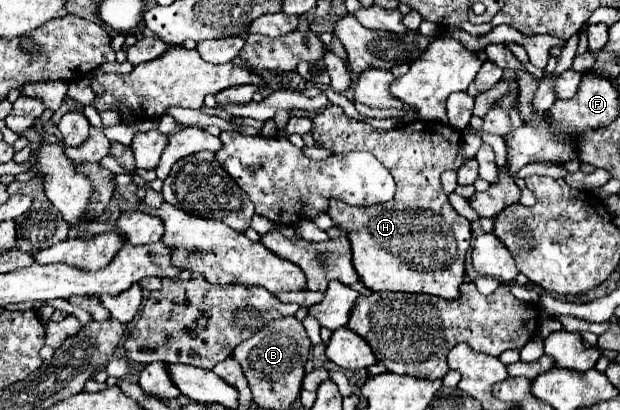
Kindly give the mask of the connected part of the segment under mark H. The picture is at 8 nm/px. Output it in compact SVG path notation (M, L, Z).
M328 105L325 110L316 115L313 118L313 137L317 141L317 147L334 149L334 153L347 153L351 151L356 151L356 149L366 149L370 151L380 163L384 163L384 167L392 173L392 177L396 179L396 197L392 201L388 201L386 205L380 205L380 207L350 207L342 201L332 201L330 203L330 211L328 215L338 223L338 227L342 229L348 229L348 239L352 243L352 253L354 253L354 267L360 275L360 281L370 289L370 291L402 291L402 293L428 293L428 295L436 295L436 297L442 297L442 299L458 299L460 297L460 285L464 283L464 259L466 259L466 253L468 253L468 247L470 247L470 241L472 241L472 227L470 227L470 221L464 219L462 215L458 215L454 211L454 207L450 205L448 197L444 195L442 191L442 185L440 185L440 175L448 169L458 169L466 163L466 155L460 155L460 133L446 125L446 123L432 123L432 121L410 121L406 125L400 125L400 127L394 127L394 129L374 129L370 127L368 123L362 123L362 121L354 121L350 117L346 117L341 107L337 105Z

